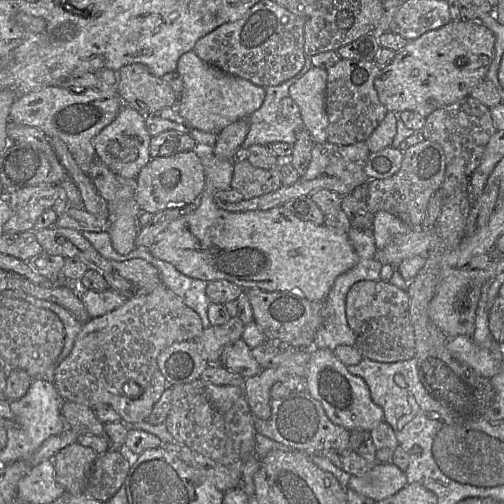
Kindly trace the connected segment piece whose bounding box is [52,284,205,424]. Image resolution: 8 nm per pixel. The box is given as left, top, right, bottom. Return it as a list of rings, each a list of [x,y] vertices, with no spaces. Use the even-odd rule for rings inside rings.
[[[162,284],[147,294],[127,300],[120,308],[85,323],[70,354],[55,367],[52,383],[65,400],[83,404],[91,409],[100,405],[110,406],[129,424],[146,421],[169,385],[159,369],[158,356],[175,343],[196,341],[204,330],[200,316]],[[133,384],[139,384],[143,391],[142,395],[134,400],[131,395]]]

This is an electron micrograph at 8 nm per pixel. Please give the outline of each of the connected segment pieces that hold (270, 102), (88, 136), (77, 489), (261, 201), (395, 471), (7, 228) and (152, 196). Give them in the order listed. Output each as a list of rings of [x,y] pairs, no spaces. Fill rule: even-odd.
[[[297,77],[272,87],[264,87],[265,99],[261,107],[247,117],[249,132],[242,147],[252,145],[270,145],[272,143],[288,143],[296,141],[296,132],[303,129],[301,117],[284,118],[281,101],[289,97],[289,88],[297,81]]]
[[[56,85],[19,95],[10,108],[9,121],[42,130],[47,137],[58,137],[68,147],[79,167],[88,176],[89,166],[96,157],[94,137],[118,115],[123,102],[113,89],[88,88],[75,92]]]
[[[72,443],[61,449],[53,458],[56,481],[65,492],[81,494],[98,454],[90,447]]]
[[[358,142],[351,145],[336,145],[333,143],[315,144],[311,152],[311,161],[297,182],[290,186],[282,186],[271,193],[240,202],[215,201],[217,205],[229,212],[267,211],[278,206],[284,206],[291,199],[299,196],[310,196],[318,190],[330,190],[340,195],[351,194],[356,188],[366,185],[369,178],[364,172],[370,155],[367,142]]]
[[[376,463],[367,472],[351,476],[348,488],[373,499],[388,498],[407,486],[405,473],[392,463]]]
[[[59,184],[15,190],[7,202],[11,216],[4,225],[4,233],[18,234],[32,231],[37,218],[63,195],[64,189]]]
[[[195,151],[152,158],[136,178],[135,199],[141,212],[156,214],[169,206],[196,205],[206,187],[202,160]]]

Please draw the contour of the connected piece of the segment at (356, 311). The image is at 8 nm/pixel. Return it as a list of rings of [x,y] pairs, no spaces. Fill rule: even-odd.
[[[382,280],[359,281],[347,293],[345,314],[347,323],[355,335],[356,347],[364,358],[383,363],[394,363],[414,358],[415,336],[409,316],[409,297],[406,290]]]

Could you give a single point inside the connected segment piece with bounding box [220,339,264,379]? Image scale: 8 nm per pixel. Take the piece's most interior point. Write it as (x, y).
(237, 357)

